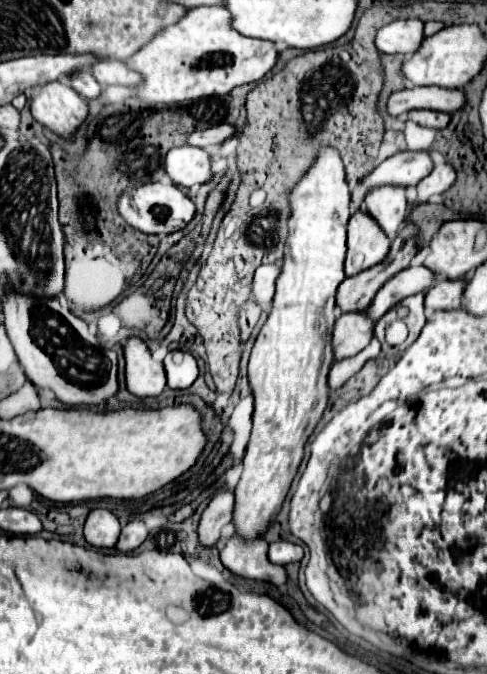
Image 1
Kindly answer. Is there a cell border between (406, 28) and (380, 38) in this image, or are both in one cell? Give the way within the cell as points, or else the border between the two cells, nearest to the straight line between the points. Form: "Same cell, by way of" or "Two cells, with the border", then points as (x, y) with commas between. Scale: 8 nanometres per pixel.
Same cell, by way of (393, 33)

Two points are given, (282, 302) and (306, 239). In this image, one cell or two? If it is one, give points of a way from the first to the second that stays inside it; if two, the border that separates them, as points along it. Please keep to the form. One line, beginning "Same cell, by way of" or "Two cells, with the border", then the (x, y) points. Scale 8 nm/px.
Same cell, by way of (283, 300)

